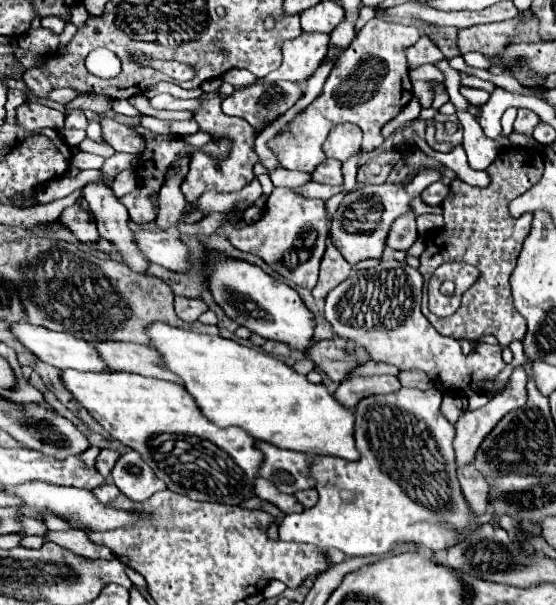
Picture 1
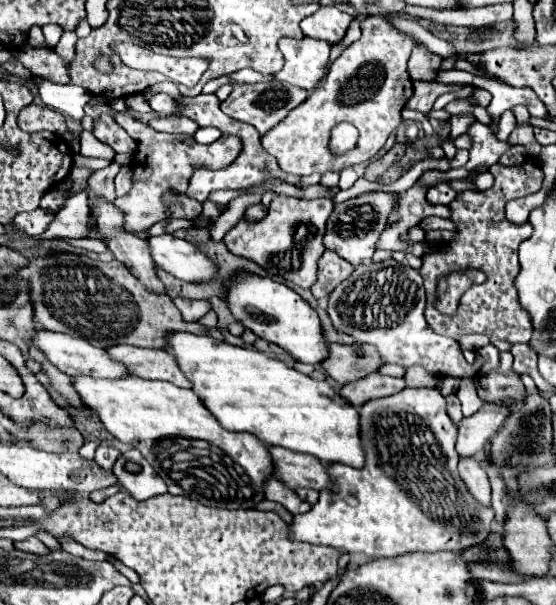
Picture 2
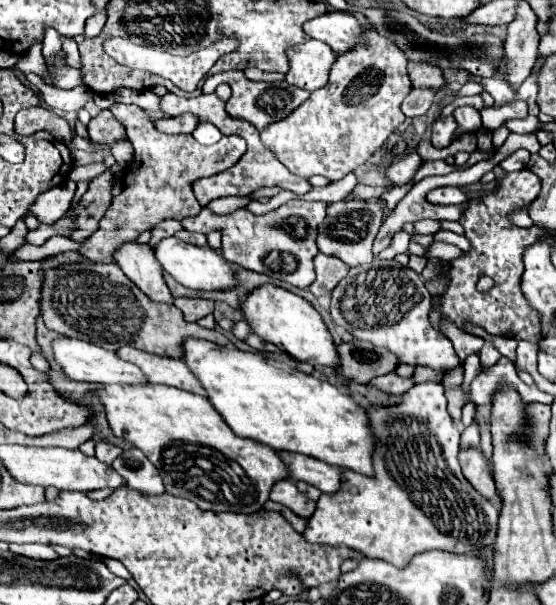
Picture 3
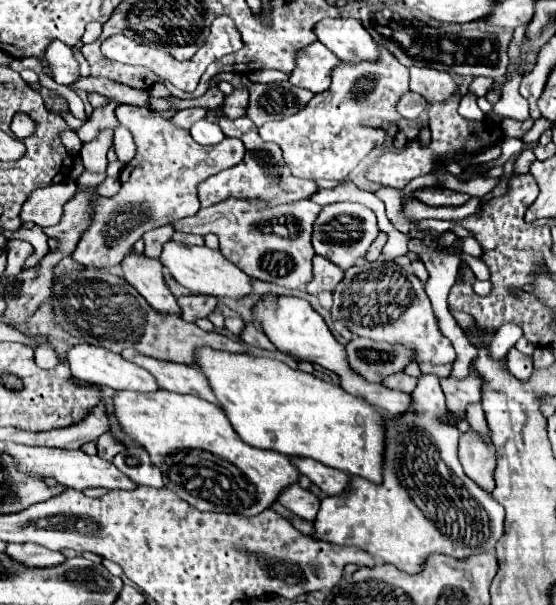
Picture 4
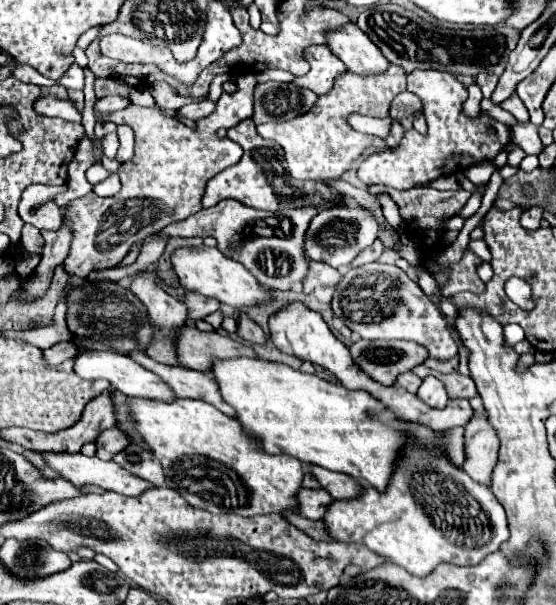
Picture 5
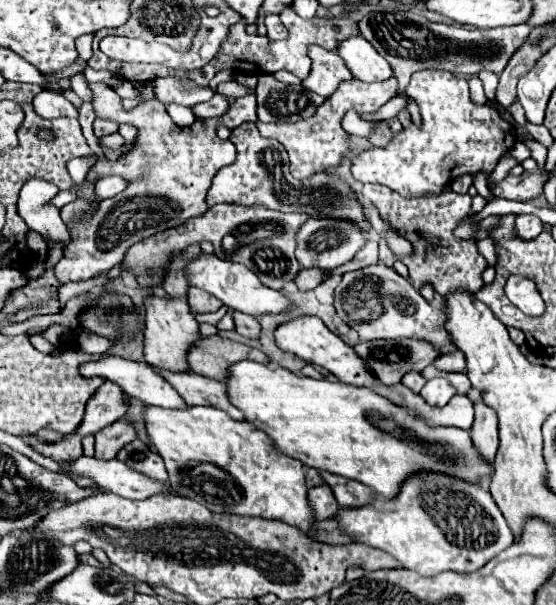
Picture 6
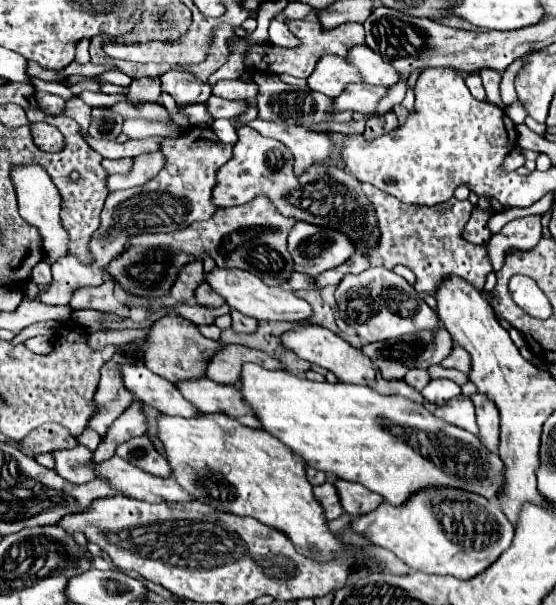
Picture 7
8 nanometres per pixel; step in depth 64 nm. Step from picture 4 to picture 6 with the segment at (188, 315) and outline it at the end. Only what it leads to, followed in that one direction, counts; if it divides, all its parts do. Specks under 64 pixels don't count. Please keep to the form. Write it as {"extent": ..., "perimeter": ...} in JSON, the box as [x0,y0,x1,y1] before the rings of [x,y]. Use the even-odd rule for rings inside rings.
{"extent":[188,288,222,316],"perimeter":[[[198,288],[188,290],[188,304],[190,304],[190,310],[192,310],[194,316],[206,314],[206,312],[216,312],[222,306],[220,300],[216,300],[212,294],[198,290]]]}

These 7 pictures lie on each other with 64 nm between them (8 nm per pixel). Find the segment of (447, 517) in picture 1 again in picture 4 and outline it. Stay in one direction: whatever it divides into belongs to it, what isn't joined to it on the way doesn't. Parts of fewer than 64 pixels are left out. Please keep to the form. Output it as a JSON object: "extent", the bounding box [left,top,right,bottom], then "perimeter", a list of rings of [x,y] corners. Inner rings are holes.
{"extent":[314,376,504,574],"perimeter":[[[420,376],[418,386],[410,396],[412,412],[384,420],[386,440],[382,454],[382,482],[372,484],[370,480],[352,476],[348,492],[322,498],[318,516],[314,520],[314,540],[364,548],[376,562],[388,562],[398,570],[412,574],[420,572],[424,558],[434,552],[466,558],[492,550],[504,532],[504,508],[464,474],[462,464],[456,456],[460,430],[446,420],[448,410],[438,378]]]}

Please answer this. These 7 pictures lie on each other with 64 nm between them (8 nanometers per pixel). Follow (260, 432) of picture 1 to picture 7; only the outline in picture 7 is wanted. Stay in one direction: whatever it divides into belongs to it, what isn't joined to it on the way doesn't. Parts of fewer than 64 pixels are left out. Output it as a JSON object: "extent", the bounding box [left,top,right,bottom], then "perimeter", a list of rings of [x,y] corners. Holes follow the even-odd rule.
{"extent":[238,362,502,506],"perimeter":[[[246,362],[240,372],[238,390],[244,404],[254,410],[262,428],[276,436],[294,454],[302,456],[306,466],[322,470],[342,480],[360,482],[368,490],[380,494],[390,504],[398,506],[420,488],[428,486],[454,486],[482,494],[488,500],[496,500],[502,482],[502,468],[498,452],[488,452],[480,446],[480,440],[448,422],[434,418],[424,406],[406,400],[402,396],[382,396],[368,386],[344,384],[344,382],[312,382],[298,378],[286,370],[266,370],[258,364]]]}

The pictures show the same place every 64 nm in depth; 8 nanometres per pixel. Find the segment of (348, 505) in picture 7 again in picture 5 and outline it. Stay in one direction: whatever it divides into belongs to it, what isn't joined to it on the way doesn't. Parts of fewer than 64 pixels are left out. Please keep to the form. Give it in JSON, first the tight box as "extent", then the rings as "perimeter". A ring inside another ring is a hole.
{"extent":[308,466,360,500],"perimeter":[[[308,466],[310,474],[320,482],[320,486],[334,496],[334,500],[350,500],[360,494],[360,484],[352,476],[344,476],[320,466]]]}

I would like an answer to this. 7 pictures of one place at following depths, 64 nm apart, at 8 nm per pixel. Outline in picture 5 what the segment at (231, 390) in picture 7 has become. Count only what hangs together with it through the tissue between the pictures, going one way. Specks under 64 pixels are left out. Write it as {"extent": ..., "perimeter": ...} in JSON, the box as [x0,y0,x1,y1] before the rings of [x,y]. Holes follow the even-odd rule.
{"extent":[130,350,234,416],"perimeter":[[[132,350],[130,358],[136,360],[140,366],[148,368],[150,372],[158,374],[176,396],[180,398],[200,398],[204,402],[210,402],[218,410],[222,410],[228,416],[234,416],[234,408],[230,408],[218,392],[216,380],[210,376],[210,372],[196,372],[184,366],[166,366],[156,360],[152,360],[146,352]]]}

